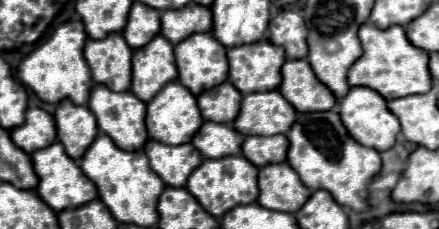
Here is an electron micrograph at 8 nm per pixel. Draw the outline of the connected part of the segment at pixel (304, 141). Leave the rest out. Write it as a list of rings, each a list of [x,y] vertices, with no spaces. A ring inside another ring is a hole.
[[[336,111],[324,113],[298,113],[294,127],[288,131],[290,149],[288,149],[288,163],[300,175],[302,183],[312,189],[326,189],[334,195],[334,199],[350,207],[354,211],[368,211],[368,185],[378,175],[382,167],[380,153],[376,149],[364,147],[350,137],[346,127],[340,121]]]

